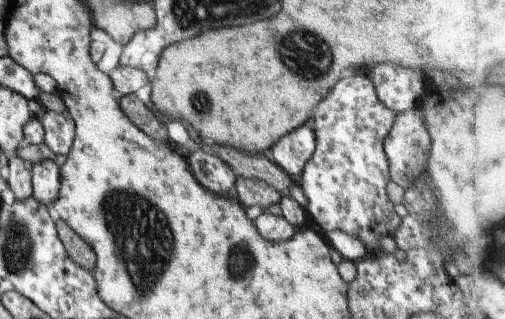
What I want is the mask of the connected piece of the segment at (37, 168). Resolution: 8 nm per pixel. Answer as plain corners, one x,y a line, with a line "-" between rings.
45,159
31,167
33,196
42,203
55,200
59,194
61,166
54,160

